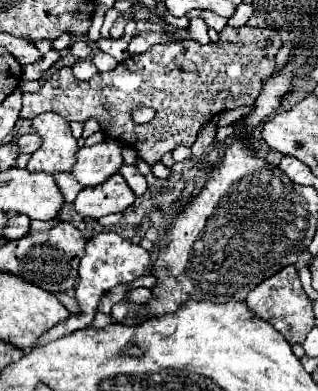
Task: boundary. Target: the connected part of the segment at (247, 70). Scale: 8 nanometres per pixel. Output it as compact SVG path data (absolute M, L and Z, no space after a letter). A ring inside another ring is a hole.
M228 25L220 31L218 43L200 45L198 41L186 39L154 45L150 51L132 55L118 63L116 69L98 73L88 81L76 79L70 67L60 67L42 83L38 93L22 95L20 117L34 119L46 111L80 123L94 117L104 133L132 147L140 159L154 165L178 145L192 147L198 129L218 113L240 105L254 105L264 81L274 73L274 57L280 47L282 41L272 29L248 25L236 29ZM136 107L156 109L154 119L144 125L134 123L132 111Z

